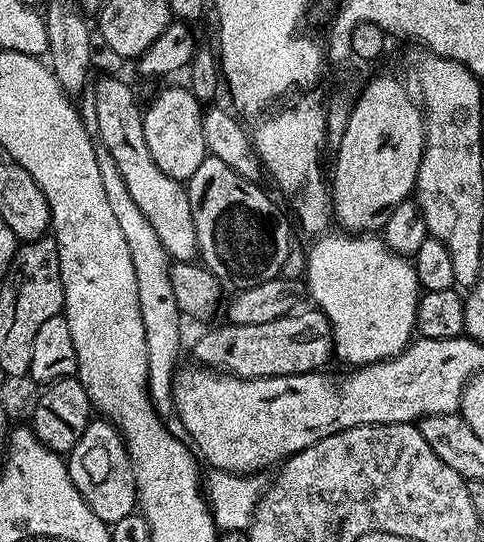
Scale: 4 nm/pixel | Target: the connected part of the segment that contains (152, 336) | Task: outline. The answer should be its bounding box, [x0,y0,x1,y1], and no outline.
[96,147,182,418]

